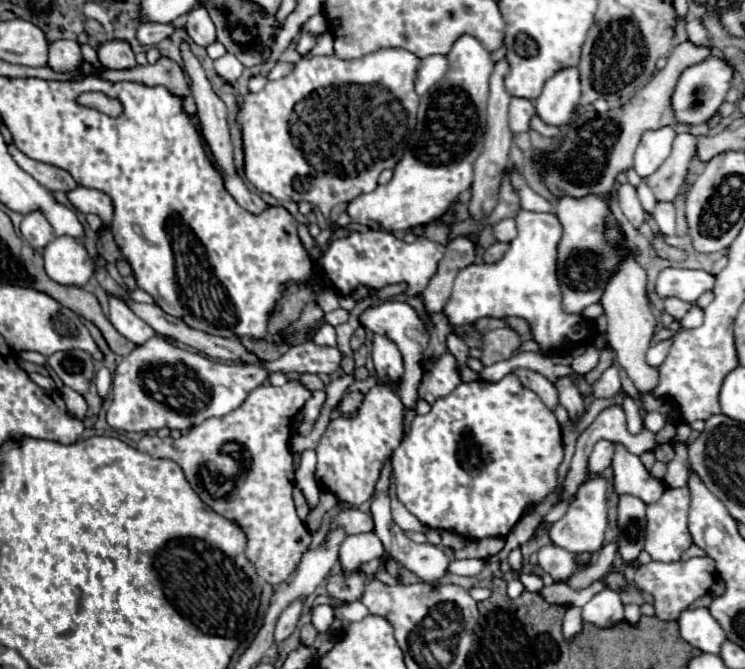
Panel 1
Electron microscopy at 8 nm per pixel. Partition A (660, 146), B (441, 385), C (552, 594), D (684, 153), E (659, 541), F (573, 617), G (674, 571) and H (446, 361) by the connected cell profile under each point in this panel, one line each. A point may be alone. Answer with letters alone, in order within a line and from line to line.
A
B H
C
D
E
F
G

